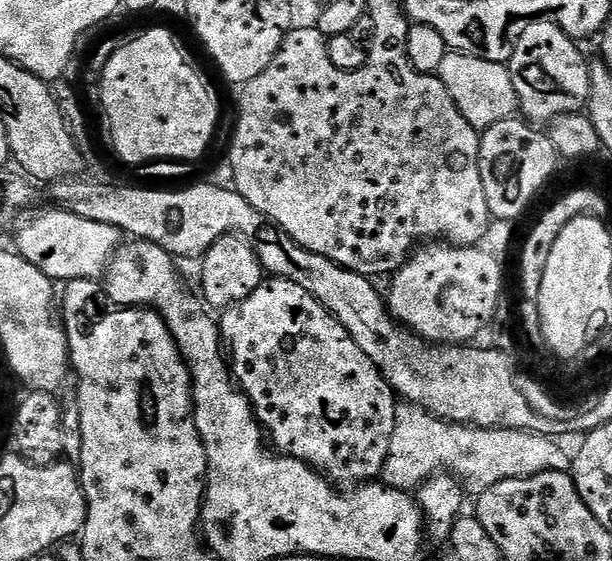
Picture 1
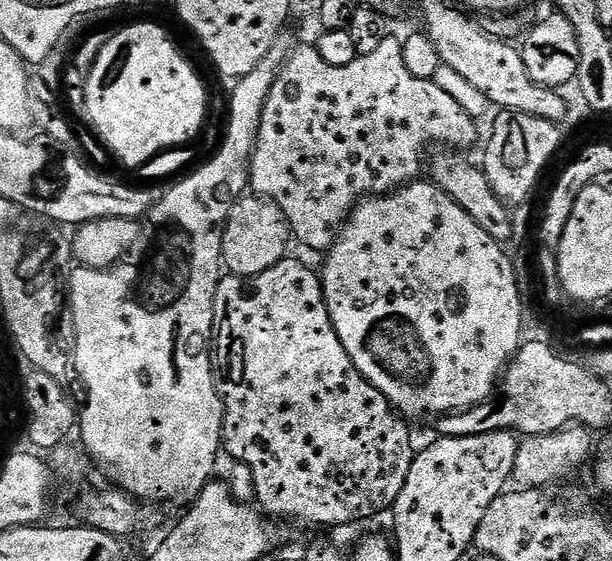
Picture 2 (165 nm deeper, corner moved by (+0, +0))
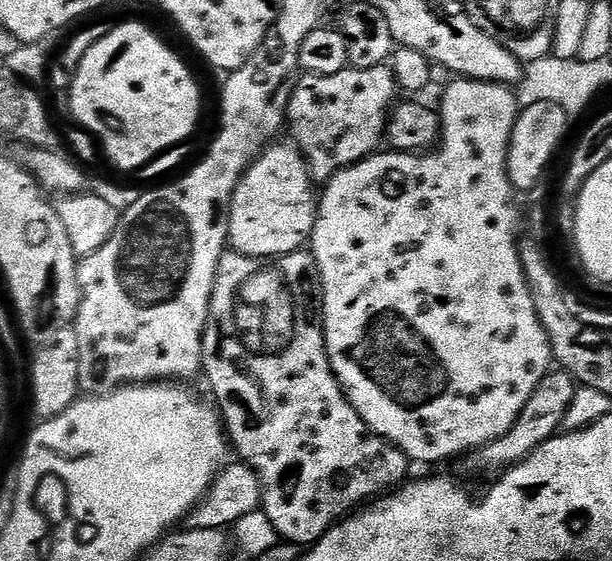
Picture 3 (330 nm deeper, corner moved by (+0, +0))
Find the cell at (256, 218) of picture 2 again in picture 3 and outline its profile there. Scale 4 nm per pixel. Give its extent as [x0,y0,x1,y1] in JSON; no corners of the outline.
[228,142,318,260]

